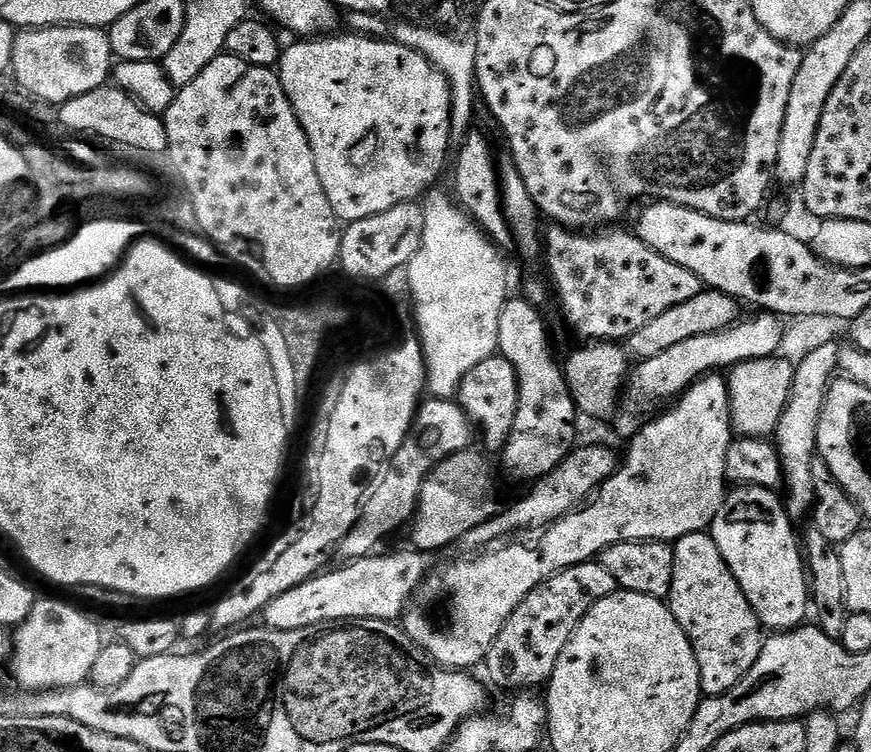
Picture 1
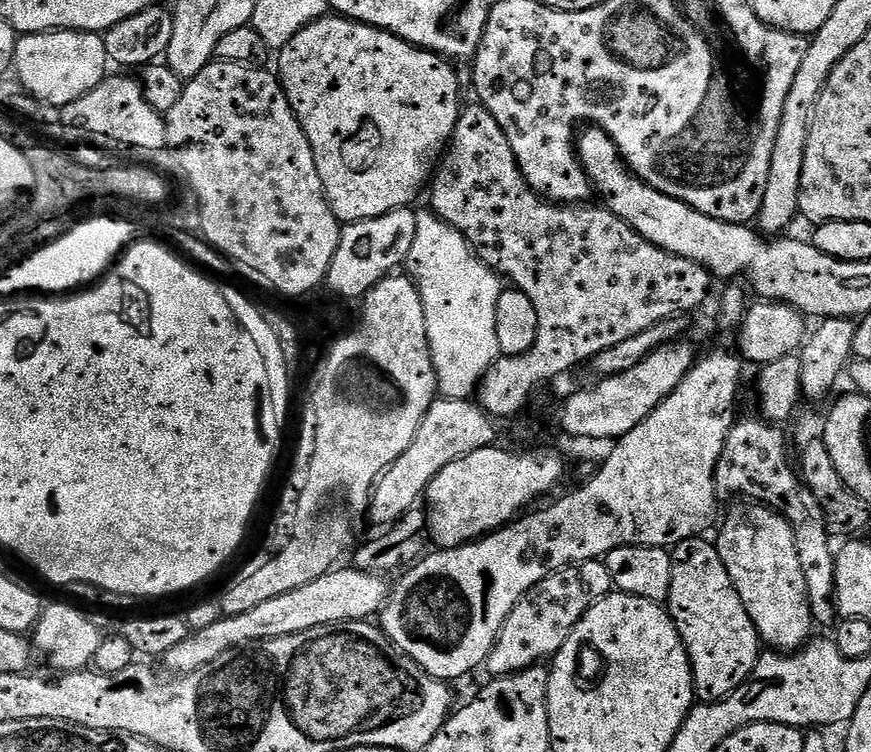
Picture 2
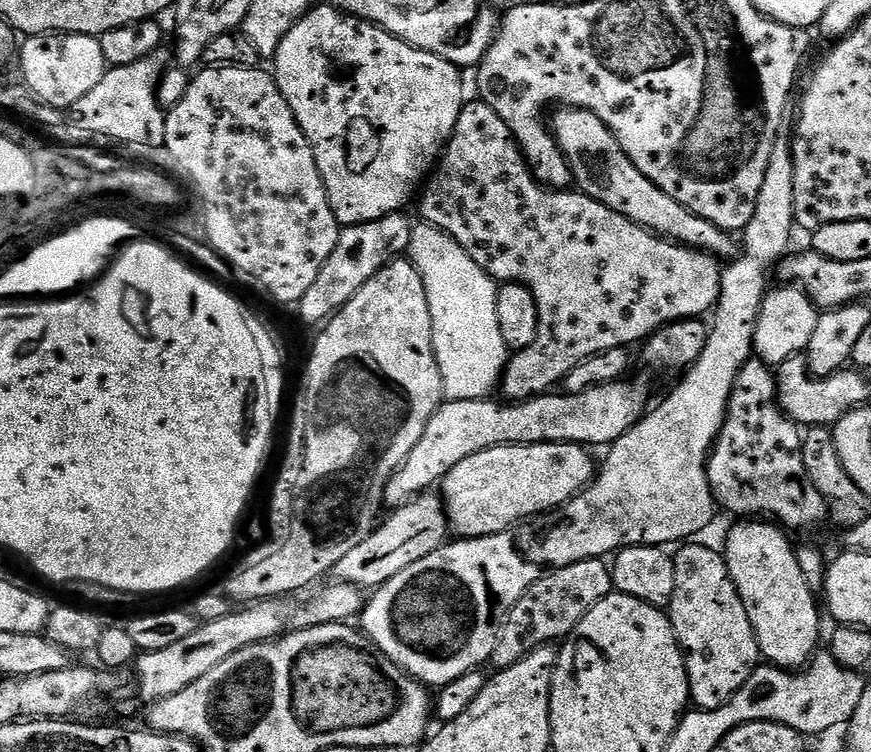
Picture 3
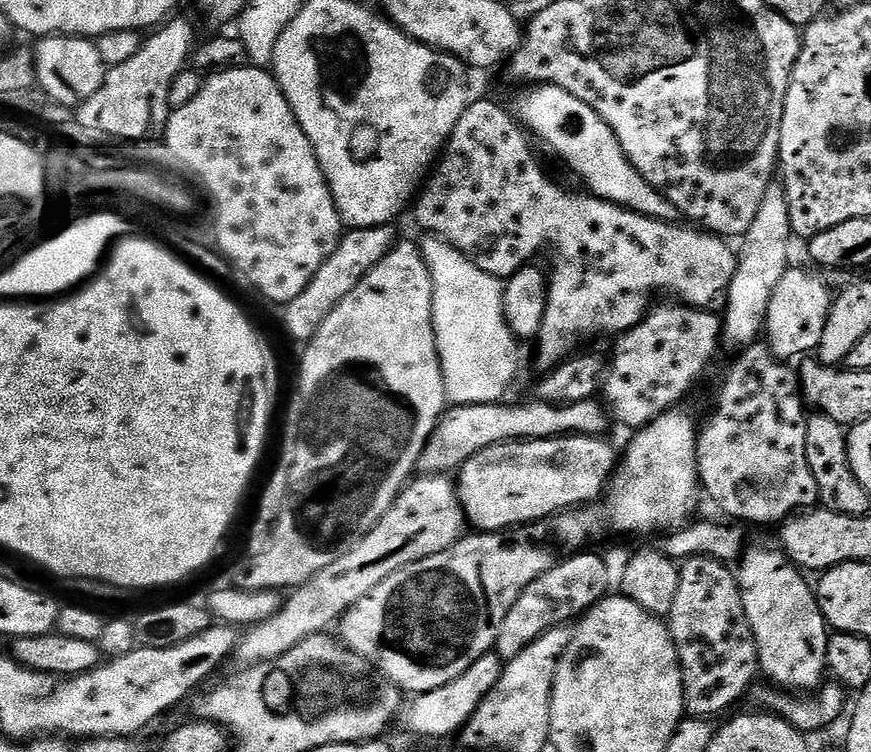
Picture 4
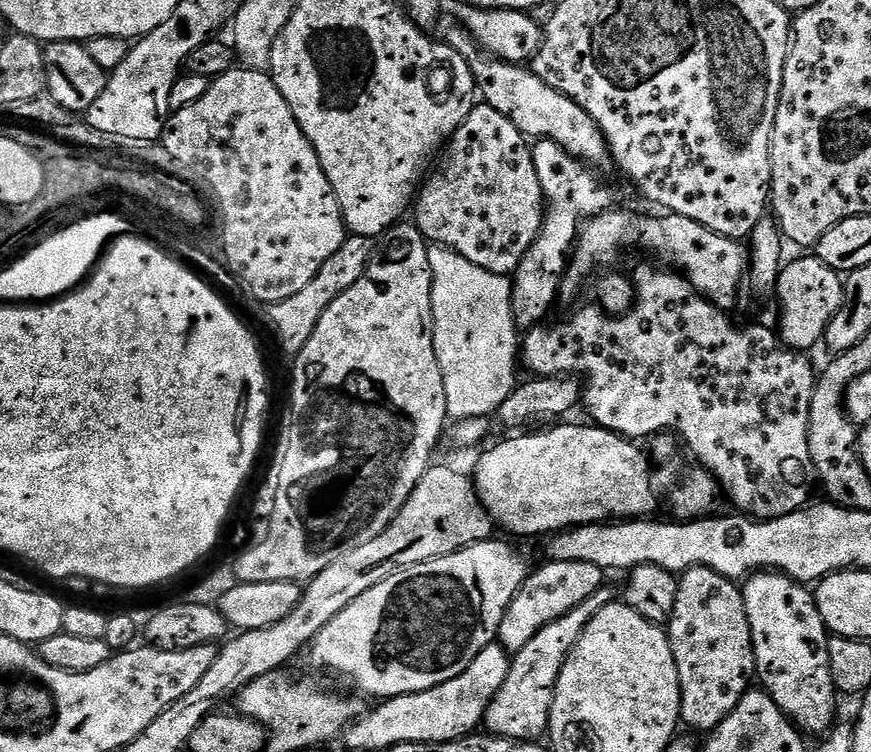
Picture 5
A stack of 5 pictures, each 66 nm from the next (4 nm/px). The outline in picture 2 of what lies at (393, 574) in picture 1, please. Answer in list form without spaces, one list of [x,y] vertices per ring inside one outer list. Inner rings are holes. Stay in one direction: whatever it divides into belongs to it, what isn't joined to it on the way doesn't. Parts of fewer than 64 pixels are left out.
[[[355,566],[344,567],[327,572],[322,578],[306,586],[298,586],[298,590],[290,590],[290,594],[278,594],[278,598],[269,598],[247,614],[221,615],[214,626],[206,626],[206,630],[197,632],[189,631],[188,636],[178,642],[178,646],[174,646],[174,650],[164,655],[162,664],[172,674],[193,672],[214,662],[218,654],[226,654],[226,650],[242,646],[249,640],[282,638],[286,634],[302,634],[302,630],[310,630],[314,626],[375,617],[388,600],[389,581],[384,581],[387,579],[375,572],[361,572]]]

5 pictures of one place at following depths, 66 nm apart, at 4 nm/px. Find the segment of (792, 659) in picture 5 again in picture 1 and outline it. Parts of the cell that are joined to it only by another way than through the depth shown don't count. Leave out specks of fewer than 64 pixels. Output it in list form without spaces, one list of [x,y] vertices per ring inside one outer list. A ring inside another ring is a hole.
[[[753,484],[733,487],[731,491],[725,495],[722,506],[718,510],[718,514],[714,518],[714,522],[710,529],[712,540],[718,546],[718,554],[722,554],[722,558],[726,558],[726,566],[730,566],[730,574],[734,574],[738,586],[742,586],[742,594],[746,594],[746,602],[750,602],[750,606],[754,610],[756,617],[760,619],[761,625],[763,625],[765,629],[772,628],[768,630],[771,630],[773,633],[789,632],[792,628],[801,627],[806,620],[804,615],[806,615],[807,612],[809,615],[810,612],[810,580],[806,575],[806,560],[802,555],[802,544],[798,539],[798,536],[796,540],[796,532],[792,529],[793,517],[790,515],[790,512],[790,517],[788,517],[788,512],[784,509],[783,502],[780,501],[776,495],[777,493],[771,488],[759,488]]]

